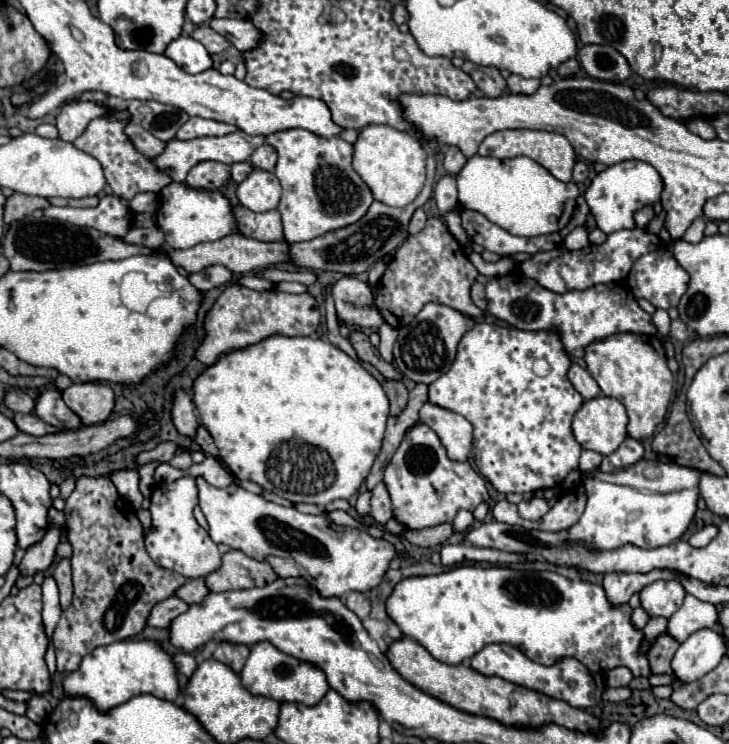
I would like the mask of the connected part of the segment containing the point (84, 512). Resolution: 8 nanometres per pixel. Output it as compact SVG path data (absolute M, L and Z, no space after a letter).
M79 477L75 491L65 501L65 517L67 517L67 537L73 547L73 585L75 595L73 603L63 611L55 631L53 631L53 647L57 653L57 671L71 673L77 671L83 657L101 645L109 645L115 641L123 641L139 635L149 619L151 609L175 595L175 591L185 585L185 577L159 567L149 553L145 551L145 533L143 525L137 519L137 513L123 501L117 487L107 477Z

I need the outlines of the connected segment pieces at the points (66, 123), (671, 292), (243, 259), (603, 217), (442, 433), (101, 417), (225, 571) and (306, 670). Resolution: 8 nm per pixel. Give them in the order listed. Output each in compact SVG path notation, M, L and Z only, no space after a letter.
M65 101L57 113L59 139L73 143L87 129L87 123L91 119L101 117L107 111L109 111L109 107L101 105L97 101L85 101L85 103L83 101Z
M659 247L647 255L641 255L635 261L635 265L627 277L627 283L629 283L629 289L633 291L633 295L637 299L647 299L657 309L671 309L671 307L679 305L679 299L687 291L689 273L677 263L677 259L673 257L669 247Z
M239 233L235 235L227 235L219 241L207 241L207 243L197 243L189 249L169 249L165 251L165 255L173 261L175 267L183 267L187 273L197 273L209 265L225 265L227 269L231 269L233 273L251 273L257 269L265 269L269 265L277 265L283 263L287 257L287 243L285 241L277 241L277 243L263 243L257 239L247 239Z
M623 161L613 167L607 167L603 173L599 173L591 181L591 185L585 193L585 199L589 203L589 209L595 217L595 221L597 221L597 227L609 235L619 229L629 229L629 227L633 229L633 225L635 225L633 215L641 207L655 205L661 199L661 191L663 191L663 179L649 163Z
M429 401L421 407L419 415L421 415L419 421L429 425L437 433L437 437L447 449L449 459L455 461L469 459L469 451L473 445L473 427L463 415L433 405Z
M73 383L63 391L63 401L75 415L79 415L83 425L95 425L109 419L115 395L107 383Z
M231 549L223 555L223 565L205 577L211 591L231 591L249 589L257 585L267 585L275 581L277 575L267 561L257 561L247 557L239 549Z
M261 641L261 643L251 645L251 653L249 653L245 667L241 671L241 683L251 695L271 697L279 703L295 701L295 703L303 703L303 705L317 705L317 701L321 701L321 697L329 689L325 673L317 665L295 659L295 657L279 651L269 641Z

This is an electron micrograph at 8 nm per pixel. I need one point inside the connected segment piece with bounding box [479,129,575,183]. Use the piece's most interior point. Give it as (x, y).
(553, 151)

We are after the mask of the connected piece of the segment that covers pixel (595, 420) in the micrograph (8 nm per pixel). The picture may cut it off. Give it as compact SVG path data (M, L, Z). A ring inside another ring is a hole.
M599 395L573 415L573 435L583 449L613 453L627 437L627 413L619 399Z

